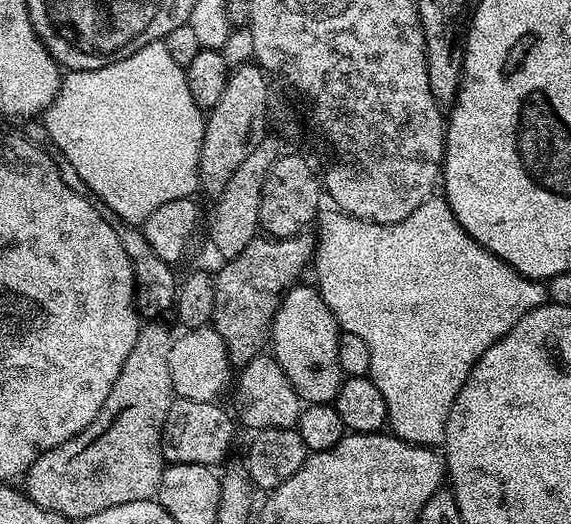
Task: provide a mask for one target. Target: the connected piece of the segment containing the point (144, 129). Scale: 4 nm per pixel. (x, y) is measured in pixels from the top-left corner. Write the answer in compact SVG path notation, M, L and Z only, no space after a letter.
M165 40L148 43L148 47L140 47L128 59L108 67L67 72L56 99L46 109L44 126L49 140L54 140L59 154L76 167L89 192L111 208L123 226L141 227L156 207L164 207L172 199L193 198L194 192L199 192L198 168L206 117L192 99L192 91L188 91L184 66L172 59Z

